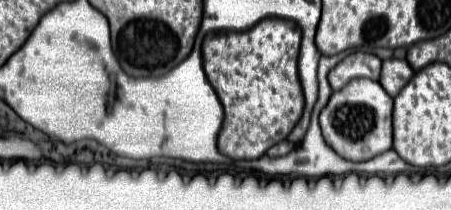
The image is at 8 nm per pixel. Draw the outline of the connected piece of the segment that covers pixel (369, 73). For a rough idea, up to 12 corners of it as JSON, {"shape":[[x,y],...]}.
{"shape":[[354,52],[328,74],[332,90],[354,78],[378,80],[382,60]]}

